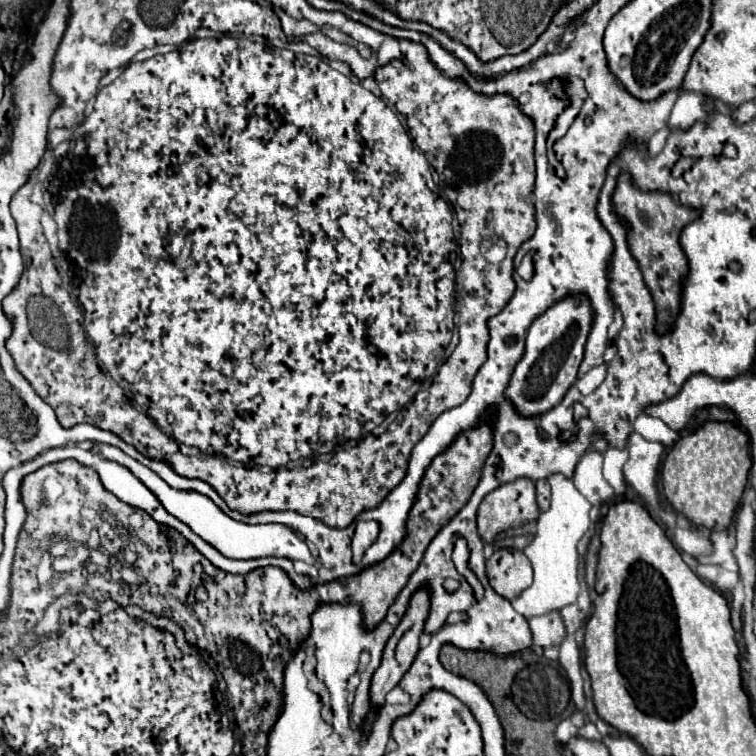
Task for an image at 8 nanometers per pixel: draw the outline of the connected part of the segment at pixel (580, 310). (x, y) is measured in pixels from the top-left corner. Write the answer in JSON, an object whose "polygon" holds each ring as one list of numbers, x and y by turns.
{"polygon":[[583,293,563,297,531,323,523,359,517,363,507,387,507,395,521,415,545,413,563,399,577,379,577,369,583,361,583,349,591,327,593,309,589,297]]}

